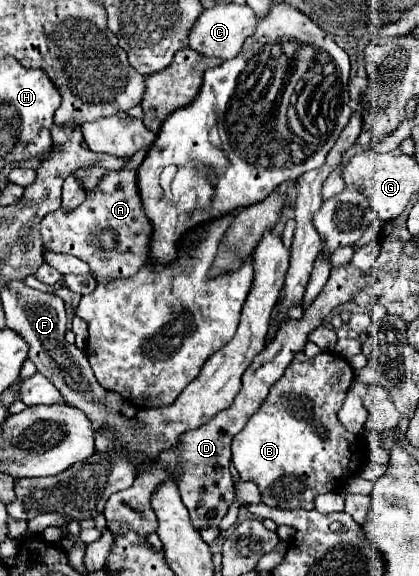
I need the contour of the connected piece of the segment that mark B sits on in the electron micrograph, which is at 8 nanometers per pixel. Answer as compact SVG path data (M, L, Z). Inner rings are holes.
M299 352L287 372L273 384L261 408L233 438L233 464L243 480L255 482L259 486L267 506L311 510L315 496L339 490L351 476L359 472L359 438L347 432L337 420L337 412L353 380L355 372L345 358L331 352L321 352L309 358Z

